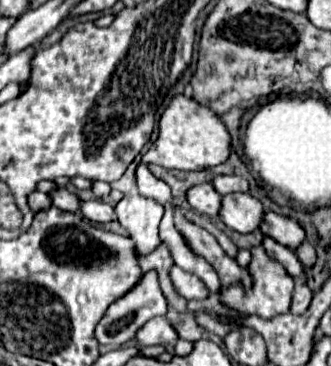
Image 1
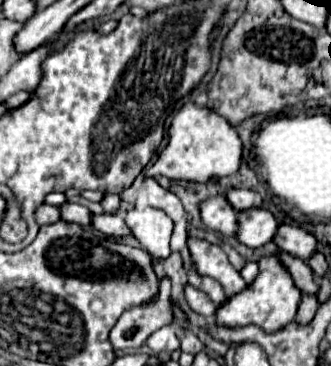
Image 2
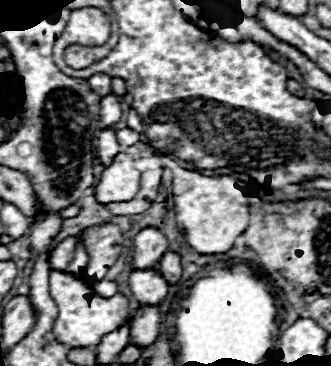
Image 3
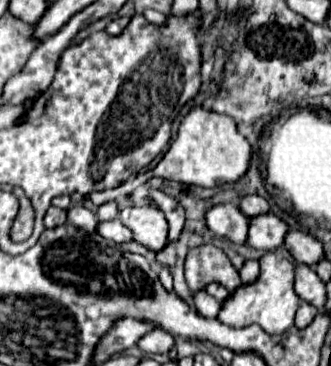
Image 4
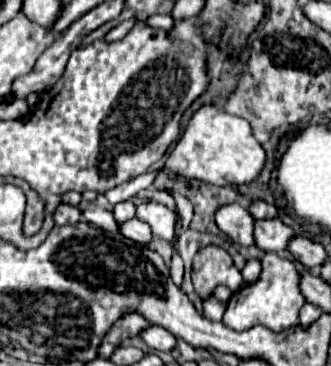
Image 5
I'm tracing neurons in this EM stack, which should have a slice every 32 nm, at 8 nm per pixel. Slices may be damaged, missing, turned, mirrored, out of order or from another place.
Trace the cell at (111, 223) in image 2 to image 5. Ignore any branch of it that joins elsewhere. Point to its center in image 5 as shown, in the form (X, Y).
(133, 229)

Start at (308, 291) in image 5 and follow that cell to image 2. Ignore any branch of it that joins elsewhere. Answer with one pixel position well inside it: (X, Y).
(302, 275)

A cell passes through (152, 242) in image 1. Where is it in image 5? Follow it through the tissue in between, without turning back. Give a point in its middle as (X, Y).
(163, 220)

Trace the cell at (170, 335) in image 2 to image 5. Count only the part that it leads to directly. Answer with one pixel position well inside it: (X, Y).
(160, 339)

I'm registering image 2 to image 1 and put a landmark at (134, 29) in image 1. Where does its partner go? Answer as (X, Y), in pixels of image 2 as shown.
(139, 35)

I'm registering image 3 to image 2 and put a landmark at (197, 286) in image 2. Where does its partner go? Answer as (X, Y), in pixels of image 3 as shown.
(78, 244)

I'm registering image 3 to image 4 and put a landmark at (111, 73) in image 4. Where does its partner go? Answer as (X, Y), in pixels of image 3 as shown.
(250, 97)

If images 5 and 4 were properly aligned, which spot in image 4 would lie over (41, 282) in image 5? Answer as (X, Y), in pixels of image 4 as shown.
(27, 286)

